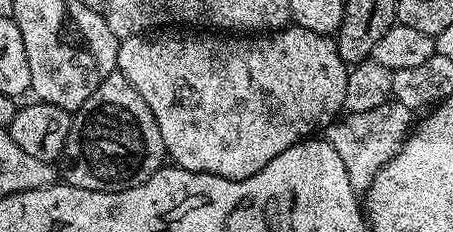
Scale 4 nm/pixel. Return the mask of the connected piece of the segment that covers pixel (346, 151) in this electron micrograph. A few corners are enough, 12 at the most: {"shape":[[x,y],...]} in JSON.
{"shape":[[393,101],[343,114],[328,141],[364,193],[415,112]]}

